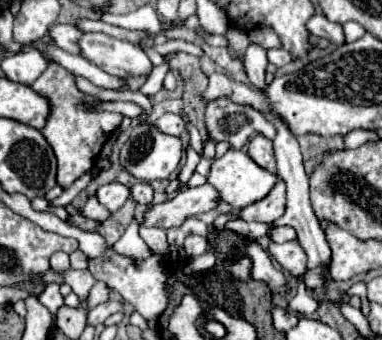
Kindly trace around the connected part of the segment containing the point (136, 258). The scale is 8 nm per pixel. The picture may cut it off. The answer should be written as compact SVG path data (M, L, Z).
M133 220L129 224L129 228L125 230L125 234L113 244L113 250L117 254L121 254L121 256L129 256L135 264L141 264L141 260L145 260L145 258L151 256L149 246L139 236L139 224L137 224L137 220Z

